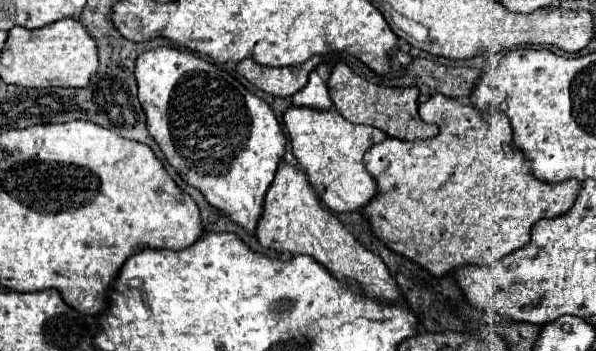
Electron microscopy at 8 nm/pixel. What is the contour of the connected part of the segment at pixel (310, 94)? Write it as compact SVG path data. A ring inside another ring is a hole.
M315 70L311 72L305 88L301 88L297 94L293 94L291 100L295 106L307 106L307 108L315 108L315 110L329 110L333 106L327 84L319 78L319 74Z

